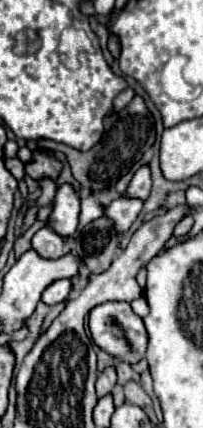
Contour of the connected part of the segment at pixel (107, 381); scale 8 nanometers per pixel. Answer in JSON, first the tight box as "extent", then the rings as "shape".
{"extent":[96,368,116,398],"shape":[[[106,368],[98,376],[98,380],[96,380],[96,394],[98,394],[98,398],[102,398],[104,394],[110,394],[112,388],[114,388],[114,384],[116,384],[116,372],[114,372],[114,368]]]}

